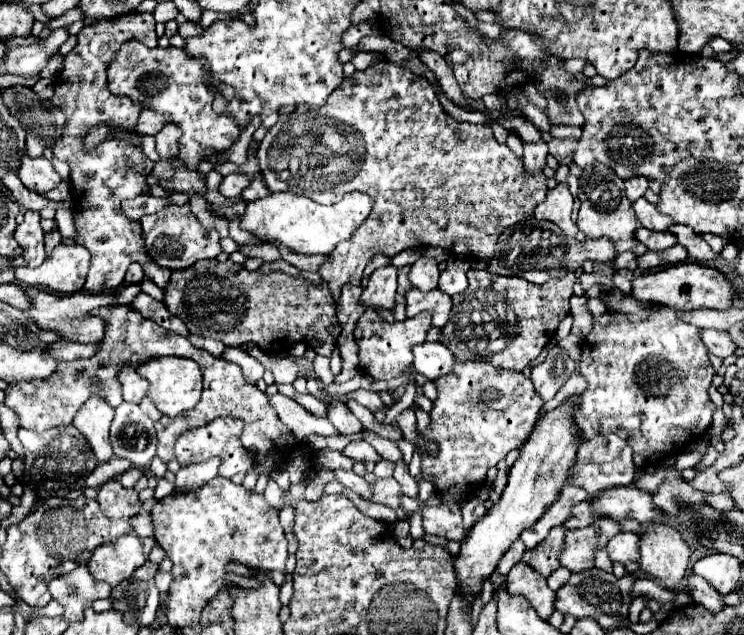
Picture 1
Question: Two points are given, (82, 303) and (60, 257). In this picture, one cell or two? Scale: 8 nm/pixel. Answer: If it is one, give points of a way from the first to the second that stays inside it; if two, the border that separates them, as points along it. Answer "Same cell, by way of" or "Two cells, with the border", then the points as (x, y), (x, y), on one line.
Two cells, with the border (22, 287), (32, 286), (40, 288), (44, 291), (51, 291), (57, 294), (64, 295), (71, 295), (72, 293), (77, 293), (78, 291), (83, 290)

